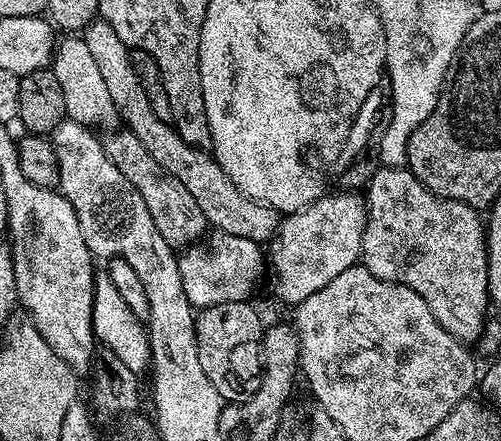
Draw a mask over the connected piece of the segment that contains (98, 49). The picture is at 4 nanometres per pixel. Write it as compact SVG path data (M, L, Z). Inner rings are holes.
M96 20L83 30L83 36L88 49L91 50L91 59L99 67L107 91L111 94L113 108L118 118L126 121L128 132L135 134L139 143L147 147L151 159L162 165L167 172L175 175L187 192L199 203L199 211L203 211L206 222L216 232L227 235L240 235L242 239L251 239L258 243L265 243L276 234L279 228L279 214L270 205L251 199L227 179L223 167L213 157L212 152L196 149L183 139L179 139L177 130L168 121L161 121L155 111L151 111L151 103L147 99L147 91L143 91L141 76L133 66L133 55L129 46L115 35L115 27L103 20Z

